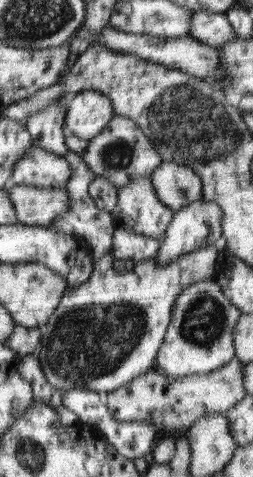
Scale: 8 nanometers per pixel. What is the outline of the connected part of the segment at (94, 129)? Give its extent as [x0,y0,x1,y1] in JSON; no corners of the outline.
[64,91,114,140]

